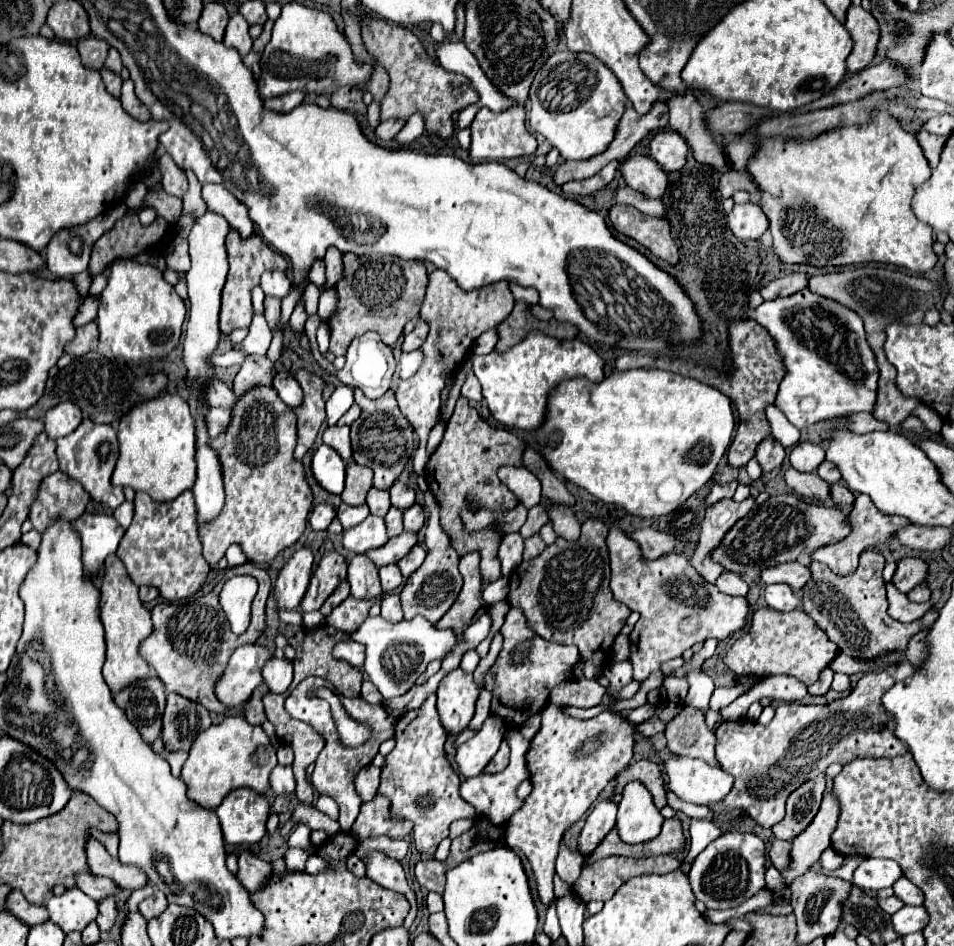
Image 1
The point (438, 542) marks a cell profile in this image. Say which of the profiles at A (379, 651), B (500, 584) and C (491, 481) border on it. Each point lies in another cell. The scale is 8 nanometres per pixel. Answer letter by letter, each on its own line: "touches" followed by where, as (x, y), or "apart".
A: touches (420, 615)
B: apart
C: touches (442, 526)

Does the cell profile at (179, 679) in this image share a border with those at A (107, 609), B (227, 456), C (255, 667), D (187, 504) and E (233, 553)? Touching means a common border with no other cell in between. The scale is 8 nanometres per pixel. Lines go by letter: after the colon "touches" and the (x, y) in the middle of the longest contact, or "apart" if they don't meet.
A: touches (145, 638)
B: touches (255, 563)
C: touches (223, 671)
D: touches (177, 601)
E: touches (238, 565)

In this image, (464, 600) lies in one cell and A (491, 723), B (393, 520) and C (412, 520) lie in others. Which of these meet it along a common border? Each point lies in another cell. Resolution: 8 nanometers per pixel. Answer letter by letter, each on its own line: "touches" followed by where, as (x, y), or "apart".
A: apart
B: apart
C: apart

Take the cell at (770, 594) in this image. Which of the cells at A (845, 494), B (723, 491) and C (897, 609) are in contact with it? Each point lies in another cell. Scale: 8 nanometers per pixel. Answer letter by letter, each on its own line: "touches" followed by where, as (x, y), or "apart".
A: apart
B: apart
C: apart

